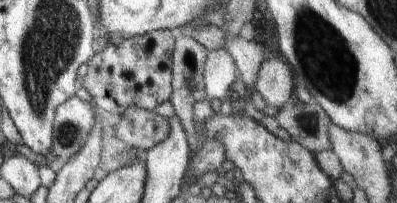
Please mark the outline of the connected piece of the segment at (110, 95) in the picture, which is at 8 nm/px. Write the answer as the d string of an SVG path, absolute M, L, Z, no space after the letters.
M153 31L128 39L114 35L108 40L108 46L100 54L91 57L86 64L85 76L79 79L79 87L91 94L91 102L95 107L121 116L131 105L155 111L159 104L170 100L171 63L175 44L172 31Z

